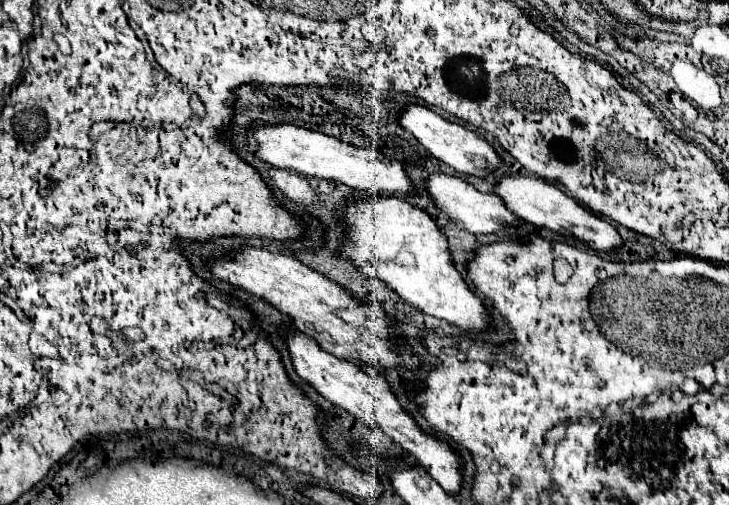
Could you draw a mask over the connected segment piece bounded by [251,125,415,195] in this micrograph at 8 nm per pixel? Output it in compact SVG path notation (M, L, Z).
M263 125L253 129L251 135L259 143L259 149L255 155L279 169L289 169L305 177L345 183L351 189L369 191L375 195L397 195L397 193L411 195L415 191L415 185L407 177L405 167L399 161L385 157L377 149L353 147L351 143L339 141L325 133L309 131L295 125L271 125L271 127Z

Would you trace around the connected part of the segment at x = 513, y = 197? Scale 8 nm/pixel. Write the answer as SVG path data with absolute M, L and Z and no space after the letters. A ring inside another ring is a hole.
M507 175L495 185L495 195L499 195L505 205L523 221L535 225L535 227L547 227L559 235L565 237L575 237L583 241L587 247L593 251L605 251L611 253L613 249L623 245L623 239L609 221L603 217L597 217L595 213L587 211L581 207L573 197L565 195L559 187L551 185L545 179L535 179L535 177L521 177L521 175Z

